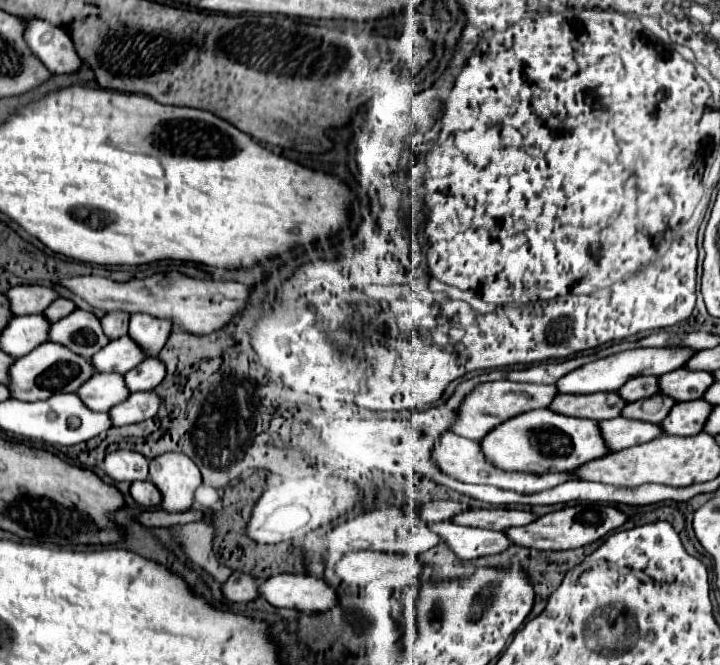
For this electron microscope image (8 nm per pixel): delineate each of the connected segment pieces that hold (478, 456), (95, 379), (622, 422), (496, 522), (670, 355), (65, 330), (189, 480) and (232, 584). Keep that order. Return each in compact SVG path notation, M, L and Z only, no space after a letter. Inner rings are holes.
M446 432L446 434L440 434L438 436L438 442L434 444L434 450L432 450L432 460L434 460L434 464L444 474L448 474L448 476L452 476L452 478L456 478L460 482L468 482L468 484L490 484L490 486L504 488L504 490L514 490L514 492L520 492L520 494L542 492L542 490L548 490L552 486L558 486L562 482L572 480L570 474L542 474L542 476L536 476L536 474L524 474L524 472L504 472L504 470L498 470L498 468L494 468L484 458L478 442L468 440L468 438L462 438L462 436L456 436L452 432Z
M94 374L78 390L80 400L94 412L108 412L130 394L120 374Z
M612 418L600 422L600 434L608 446L610 452L632 448L644 442L650 442L652 438L660 436L660 428L650 422L638 422L628 418Z
M470 508L464 514L454 516L454 524L462 526L476 526L488 530L504 530L508 526L524 526L532 522L534 516L526 510L512 510L512 508Z
M638 348L638 350L626 350L618 352L606 358L598 358L586 366L580 366L578 370L572 370L566 374L566 378L560 378L556 382L558 392L568 394L594 394L594 392L616 392L622 384L626 384L630 378L636 376L662 376L666 372L678 370L684 366L686 358L690 358L694 350L678 350L678 348Z
M74 310L60 322L54 322L48 330L48 340L66 346L82 358L90 358L94 352L108 344L100 320L86 310Z
M170 452L150 462L150 482L160 490L164 512L182 514L192 510L194 492L202 484L198 466L180 452Z
M232 572L232 576L222 584L222 594L230 602L250 602L256 598L258 590L252 576L242 572Z

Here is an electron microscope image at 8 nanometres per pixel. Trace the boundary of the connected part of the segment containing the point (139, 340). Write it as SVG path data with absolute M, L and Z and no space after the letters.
M132 314L128 336L144 350L146 358L156 358L170 336L170 322L150 314Z

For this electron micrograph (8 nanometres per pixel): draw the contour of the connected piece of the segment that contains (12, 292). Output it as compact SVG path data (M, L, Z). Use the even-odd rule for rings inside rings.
M26 284L10 288L6 292L6 298L10 302L10 312L14 316L22 316L22 314L42 314L42 310L46 310L48 304L58 298L58 294L46 286Z

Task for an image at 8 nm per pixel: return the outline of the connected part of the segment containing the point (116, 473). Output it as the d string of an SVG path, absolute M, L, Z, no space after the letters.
M116 450L104 458L104 472L114 482L148 480L148 460L130 450Z

